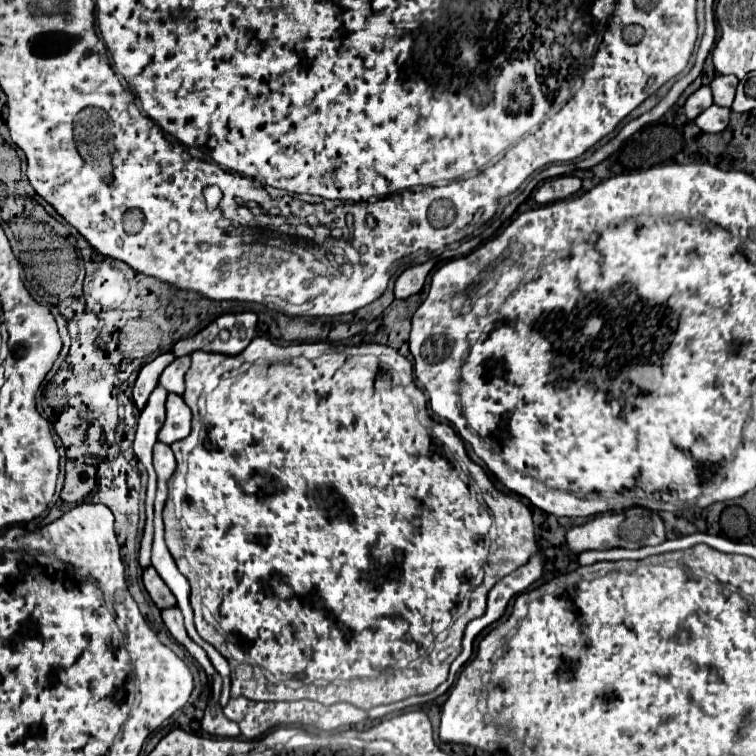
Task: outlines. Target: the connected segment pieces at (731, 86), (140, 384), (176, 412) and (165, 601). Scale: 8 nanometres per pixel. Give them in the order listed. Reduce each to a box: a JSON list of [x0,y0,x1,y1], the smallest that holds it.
[[710,76,738,108],[134,352,174,410],[158,394,192,444],[142,566,176,610]]

